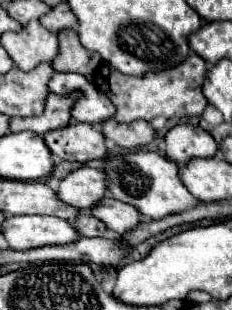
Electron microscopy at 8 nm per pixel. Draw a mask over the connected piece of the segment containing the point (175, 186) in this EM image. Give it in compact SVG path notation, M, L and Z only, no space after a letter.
M147 149L111 153L103 165L103 171L109 175L111 197L125 201L129 205L135 205L139 213L145 215L147 219L163 219L165 215L181 213L199 205L199 199L195 199L189 193L189 189L185 189L179 177L177 163L165 159L159 153L153 153Z

